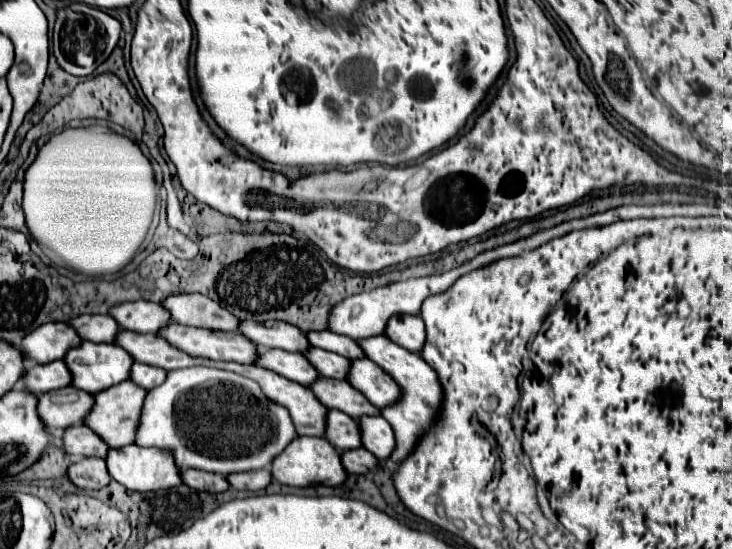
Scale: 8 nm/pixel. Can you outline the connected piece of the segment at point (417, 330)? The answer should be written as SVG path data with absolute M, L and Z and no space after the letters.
M404 314L404 318L390 318L388 320L388 330L384 332L392 342L398 346L410 350L410 352L420 352L426 340L424 332L424 322L420 316L410 316Z

